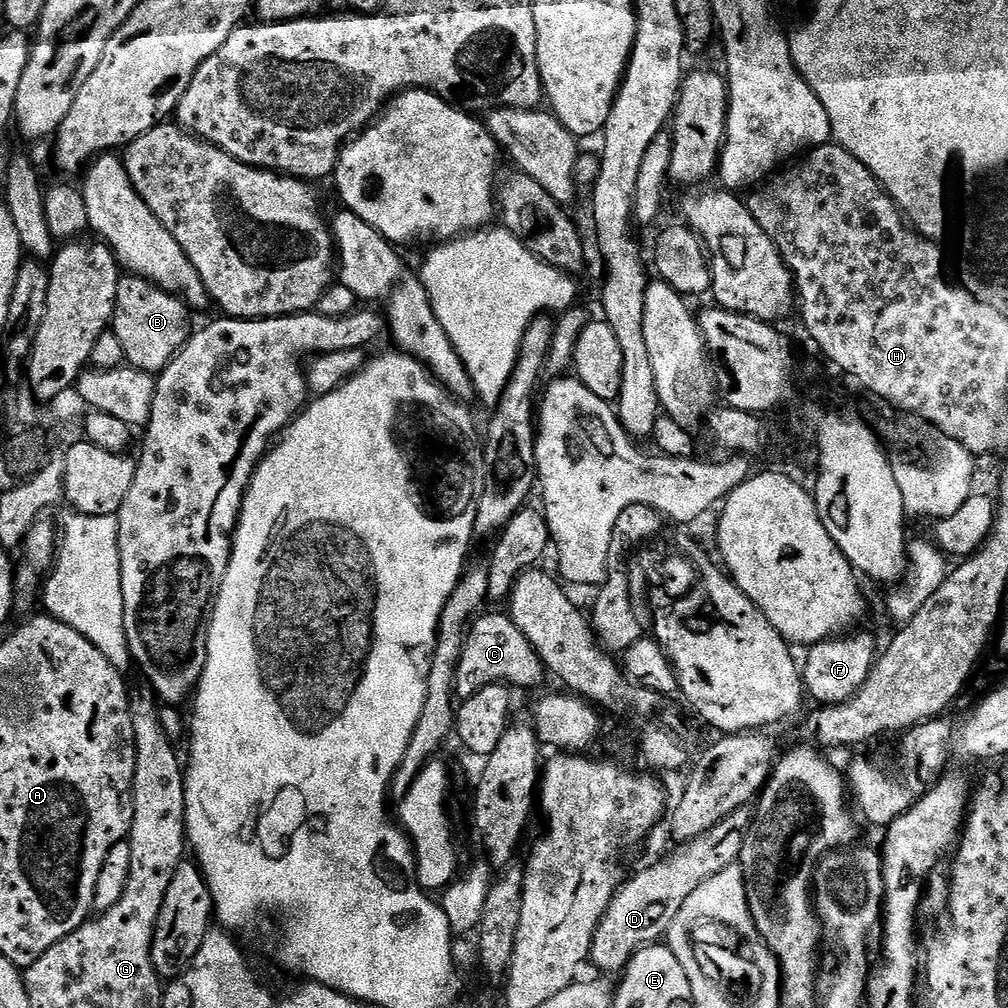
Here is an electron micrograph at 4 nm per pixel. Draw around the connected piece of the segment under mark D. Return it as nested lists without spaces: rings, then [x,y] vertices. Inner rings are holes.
[[[751,807],[738,808],[710,826],[704,834],[698,834],[698,838],[677,843],[676,849],[665,860],[633,876],[631,873],[614,894],[596,926],[596,933],[592,935],[591,963],[596,963],[604,971],[601,973],[619,973],[638,949],[657,943],[663,937],[660,935],[664,931],[665,935],[673,927],[672,919],[683,913],[684,903],[692,892],[707,879],[739,861],[753,815]]]

